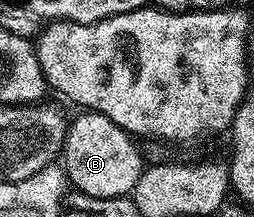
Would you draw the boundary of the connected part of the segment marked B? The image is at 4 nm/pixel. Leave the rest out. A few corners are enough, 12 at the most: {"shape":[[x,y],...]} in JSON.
{"shape":[[78,112],[63,168],[78,193],[129,197],[143,170],[132,136]]}

